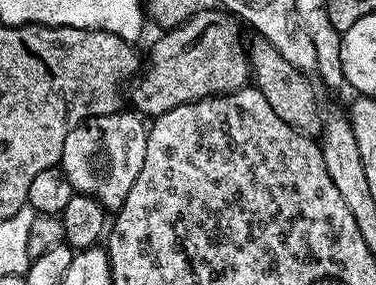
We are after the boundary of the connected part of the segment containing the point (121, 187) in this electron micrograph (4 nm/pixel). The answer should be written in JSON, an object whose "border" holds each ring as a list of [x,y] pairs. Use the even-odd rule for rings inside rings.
{"border":[[[118,111],[91,117],[67,135],[67,143],[63,143],[63,155],[59,166],[65,178],[71,183],[74,194],[82,197],[94,197],[99,204],[107,211],[116,211],[120,209],[121,204],[125,202],[127,191],[131,191],[131,183],[139,179],[139,171],[143,168],[143,155],[147,155],[147,125],[136,112]]]}

